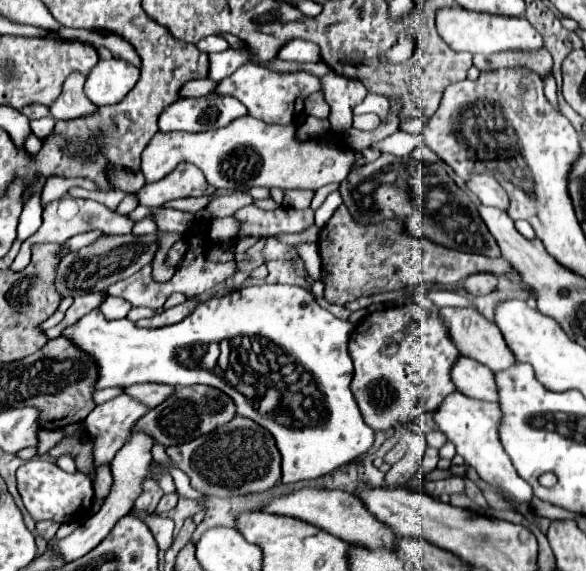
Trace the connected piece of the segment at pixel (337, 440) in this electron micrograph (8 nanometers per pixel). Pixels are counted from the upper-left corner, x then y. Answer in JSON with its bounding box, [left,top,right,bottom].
[64,284,374,484]

